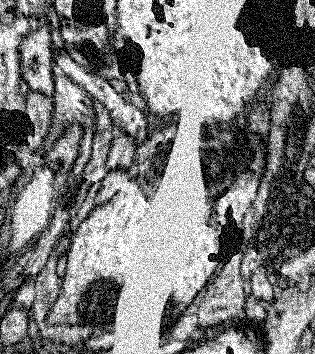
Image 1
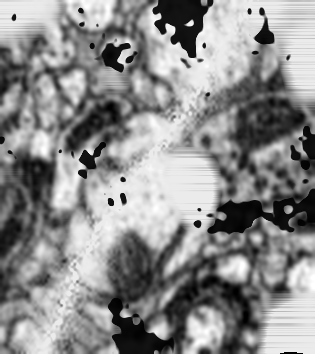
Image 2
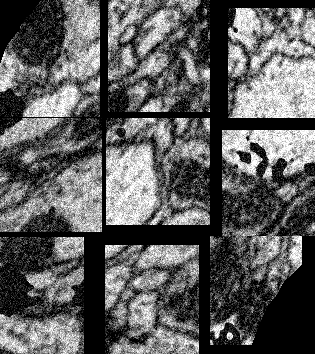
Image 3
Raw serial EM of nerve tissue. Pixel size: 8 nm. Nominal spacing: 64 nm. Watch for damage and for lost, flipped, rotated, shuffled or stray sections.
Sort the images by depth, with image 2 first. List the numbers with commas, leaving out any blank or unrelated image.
2, 3, 1

